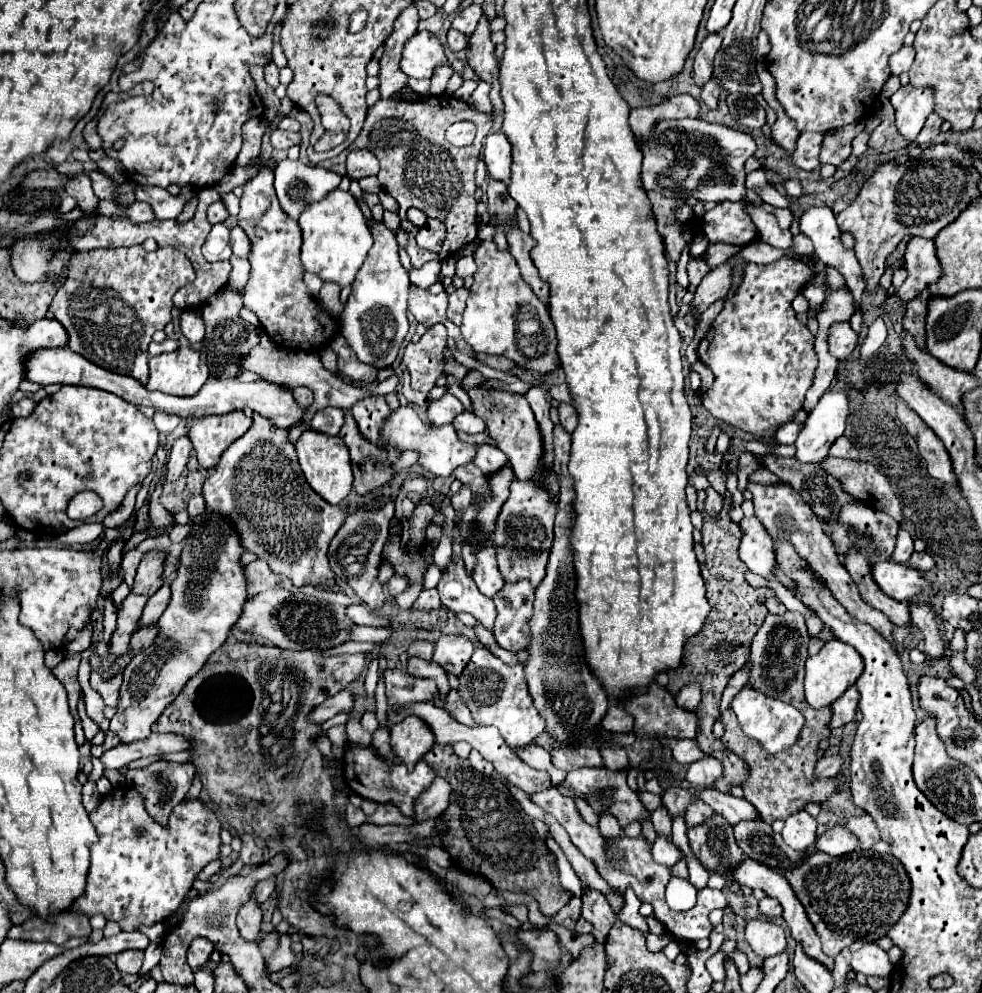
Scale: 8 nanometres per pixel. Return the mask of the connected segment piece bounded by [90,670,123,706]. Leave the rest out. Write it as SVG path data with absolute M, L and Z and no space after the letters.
M94 670L94 672L90 674L90 686L102 696L106 706L118 706L118 690L120 690L122 681L122 674L118 674L116 678L112 678L112 680L106 680L106 682L100 678L100 672Z

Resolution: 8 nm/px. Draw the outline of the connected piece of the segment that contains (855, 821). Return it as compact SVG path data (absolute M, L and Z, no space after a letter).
M868 814L850 818L850 820L846 822L846 828L860 838L860 846L862 846L862 848L872 848L872 846L880 840L878 828L876 828L874 820L872 820Z

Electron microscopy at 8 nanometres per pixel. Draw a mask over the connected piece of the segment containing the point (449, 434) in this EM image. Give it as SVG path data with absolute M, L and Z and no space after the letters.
M400 406L396 412L390 414L390 418L382 430L382 440L384 440L384 448L390 452L394 448L418 450L420 452L420 460L418 460L420 466L426 468L428 472L432 472L434 476L444 476L444 478L450 476L458 466L470 464L476 456L476 444L462 442L452 424L446 424L446 426L424 424L410 406Z

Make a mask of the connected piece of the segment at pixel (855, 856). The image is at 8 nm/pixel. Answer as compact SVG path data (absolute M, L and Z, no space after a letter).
M812 850L800 866L784 872L784 876L788 878L798 900L806 908L806 914L822 940L822 952L832 958L856 940L876 942L880 936L884 936L886 930L902 916L910 898L910 878L904 866L892 854L878 854L874 850L856 850L838 858Z

